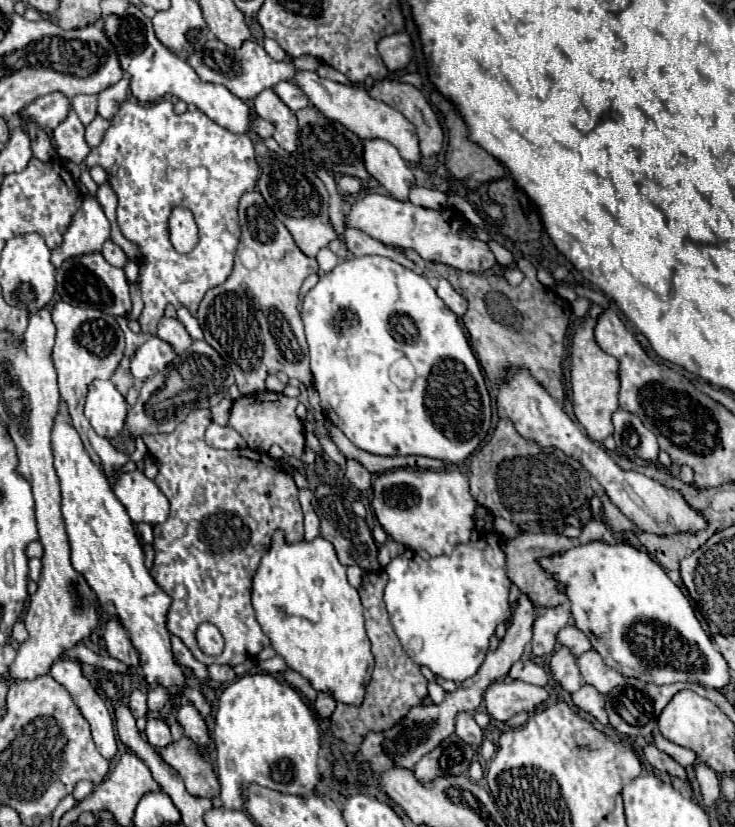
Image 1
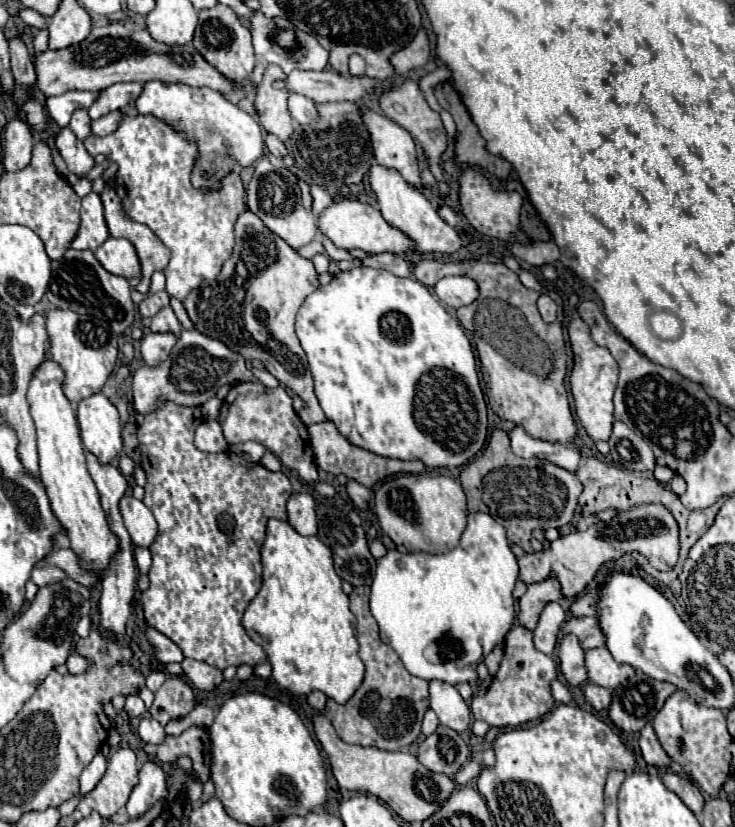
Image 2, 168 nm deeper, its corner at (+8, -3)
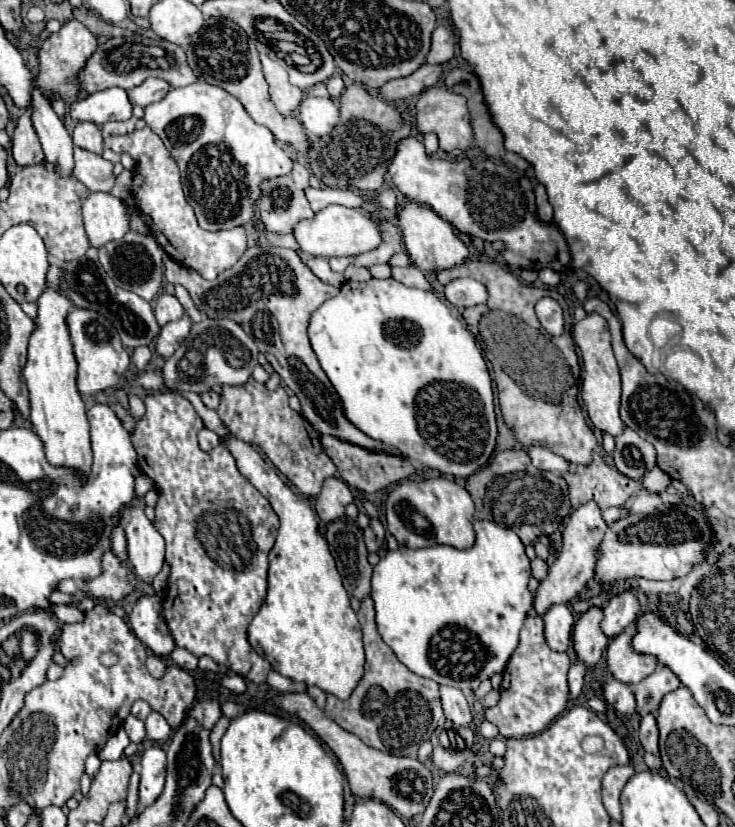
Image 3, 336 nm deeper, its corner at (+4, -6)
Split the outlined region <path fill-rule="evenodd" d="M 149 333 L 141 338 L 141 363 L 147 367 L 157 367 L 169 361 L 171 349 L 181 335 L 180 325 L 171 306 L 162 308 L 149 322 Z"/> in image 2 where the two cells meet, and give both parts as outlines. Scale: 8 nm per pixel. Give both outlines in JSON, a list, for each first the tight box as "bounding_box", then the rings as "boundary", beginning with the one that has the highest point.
[{"bounding_box":[149,306,182,338],"boundary":[[[171,306],[162,308],[153,318],[150,319],[149,323],[150,332],[173,333],[175,338],[178,338],[181,335],[182,326]]]},{"bounding_box":[140,333,176,367],"boundary":[[[145,333],[140,341],[141,363],[147,367],[157,367],[169,361],[176,339],[173,333]]]}]

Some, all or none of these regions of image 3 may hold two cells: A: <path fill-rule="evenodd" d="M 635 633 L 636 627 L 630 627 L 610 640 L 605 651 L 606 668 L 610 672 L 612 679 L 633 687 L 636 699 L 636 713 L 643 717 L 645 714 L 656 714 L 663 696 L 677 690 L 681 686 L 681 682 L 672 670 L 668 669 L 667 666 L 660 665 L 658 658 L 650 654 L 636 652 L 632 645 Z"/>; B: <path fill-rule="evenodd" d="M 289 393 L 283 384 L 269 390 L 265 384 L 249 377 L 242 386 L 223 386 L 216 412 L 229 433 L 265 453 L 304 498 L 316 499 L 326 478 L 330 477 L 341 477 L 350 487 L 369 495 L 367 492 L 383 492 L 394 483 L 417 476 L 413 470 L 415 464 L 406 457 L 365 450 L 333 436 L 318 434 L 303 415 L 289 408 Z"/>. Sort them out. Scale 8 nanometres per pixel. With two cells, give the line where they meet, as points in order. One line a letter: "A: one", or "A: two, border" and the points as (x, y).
A: two, border (659, 665), (646, 677), (633, 687)
B: two, border (321, 435), (320, 443), (322, 448), (334, 463), (338, 476)

